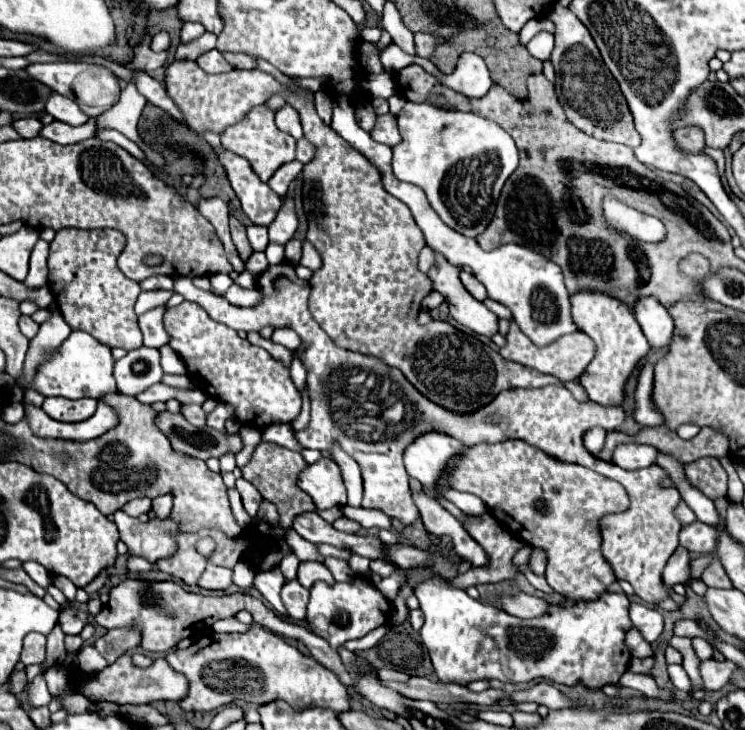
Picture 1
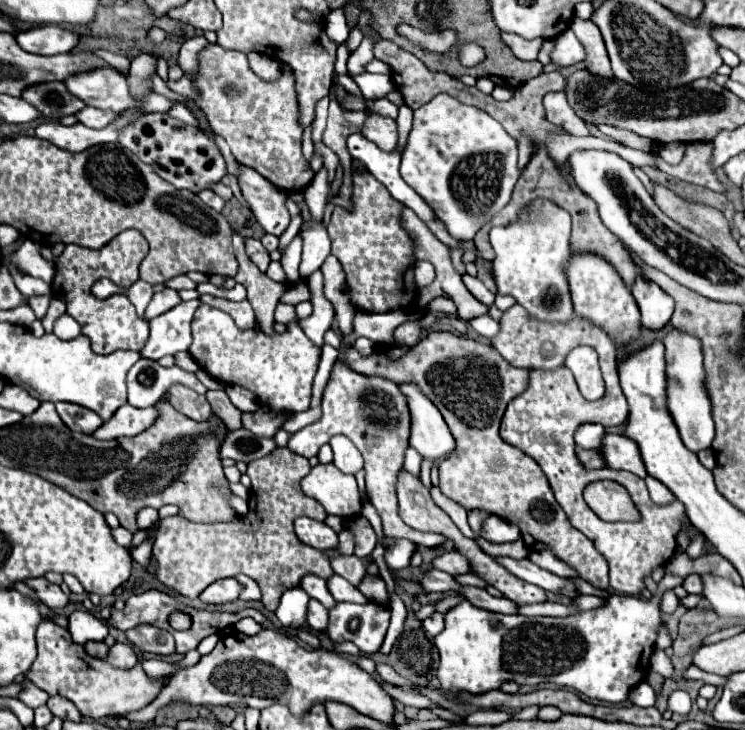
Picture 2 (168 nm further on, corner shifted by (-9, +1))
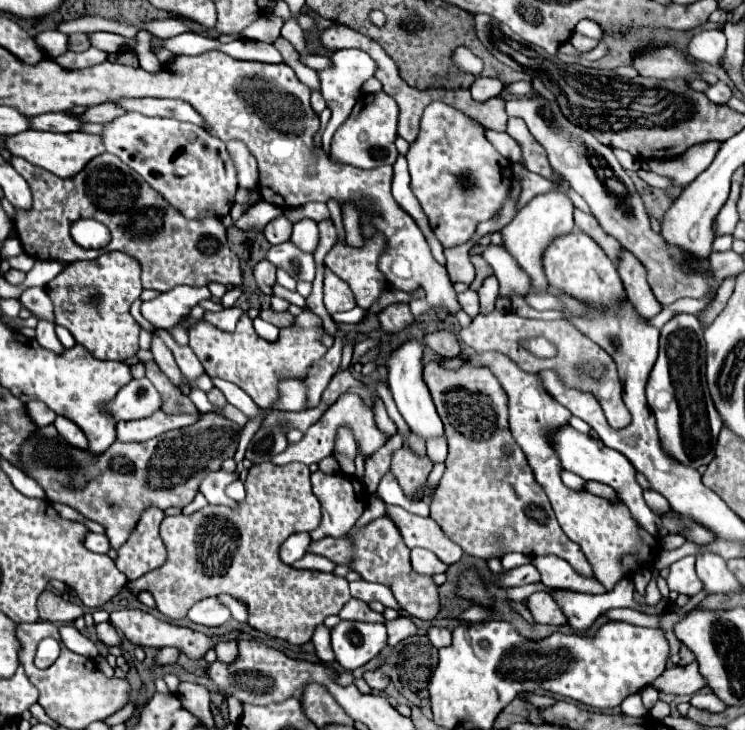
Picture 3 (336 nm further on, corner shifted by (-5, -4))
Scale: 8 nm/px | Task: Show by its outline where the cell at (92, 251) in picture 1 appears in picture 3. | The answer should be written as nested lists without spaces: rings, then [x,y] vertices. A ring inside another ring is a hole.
[[[108,251],[92,261],[74,261],[46,285],[46,293],[54,303],[56,323],[66,327],[76,343],[84,345],[96,359],[124,361],[136,357],[140,351],[138,337],[142,327],[130,315],[130,305],[140,297],[140,265],[138,259],[122,253]],[[98,297],[96,303],[90,299]]]

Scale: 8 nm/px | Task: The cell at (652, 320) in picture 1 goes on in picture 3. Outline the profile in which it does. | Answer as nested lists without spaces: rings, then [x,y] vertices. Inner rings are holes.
[[[628,251],[622,253],[622,263],[618,265],[618,273],[624,283],[626,297],[640,317],[652,319],[662,311],[662,305],[658,303],[646,281],[646,269],[642,267],[642,263],[638,263],[638,259],[634,259],[632,253]]]

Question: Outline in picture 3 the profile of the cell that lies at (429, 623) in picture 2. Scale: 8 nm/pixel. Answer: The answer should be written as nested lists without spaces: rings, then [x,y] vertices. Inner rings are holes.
[[[432,625],[432,627],[428,627],[428,639],[430,639],[430,643],[434,645],[434,647],[444,647],[444,645],[450,645],[450,639],[452,639],[452,635],[450,635],[450,629],[448,627],[438,627],[438,625]]]

